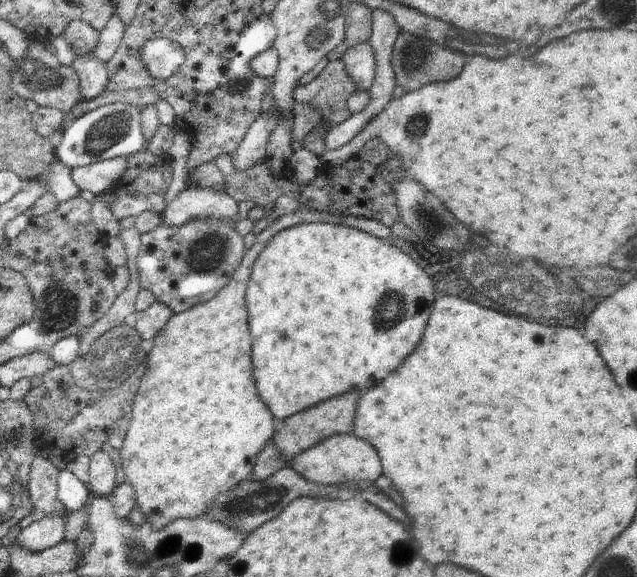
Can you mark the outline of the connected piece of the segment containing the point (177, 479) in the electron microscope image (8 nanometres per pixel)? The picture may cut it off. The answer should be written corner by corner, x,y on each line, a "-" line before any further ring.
300,206
300,209
286,216
280,217
277,221
274,221
268,229
263,230
260,234
257,234
255,244
245,252
244,258
241,260
238,270
232,275
230,282
214,295
208,302
193,306
187,311
175,314
173,318
170,318
166,323
166,326
158,332
153,338
154,346
151,352
147,355
147,367
143,374
140,388
138,389
131,414
130,424
125,436
124,444
119,450
121,456
121,468
124,472
124,480
128,481
135,490
135,499
137,500
137,507
142,511
142,514
146,515
146,520
152,525
155,531
161,531
166,528
171,522
177,519
194,519
196,517
202,517
209,507
213,504
218,495
229,493
234,490
242,480
248,478
251,472
254,470
258,455
265,449
267,442
272,440
276,428
274,428
274,415
267,409
267,406
260,400
255,382
254,366
252,366
251,357
251,334
247,319
247,304
245,301
245,292
247,284
252,274
253,266
258,260
260,253
266,248
266,245
281,231
284,229
294,228
308,223
332,223
335,225
342,225
345,227
352,227
371,234
380,240
386,240
391,235
391,229
384,226
377,220
356,220
356,218
346,218
346,215
333,215
328,212
320,212
314,209
306,209

